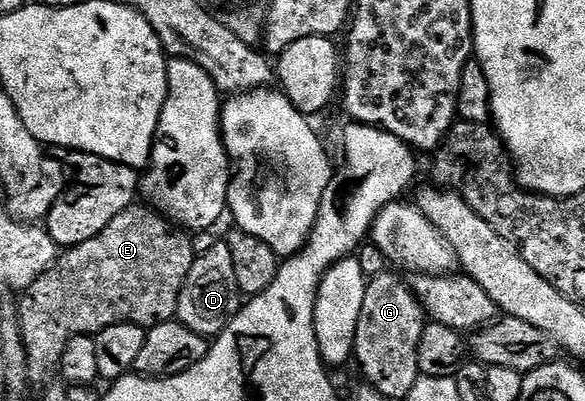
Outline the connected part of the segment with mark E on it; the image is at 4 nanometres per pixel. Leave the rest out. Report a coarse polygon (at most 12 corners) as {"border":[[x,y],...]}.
{"border":[[145,205],[63,249],[17,299],[29,365],[178,313],[196,255]]}

